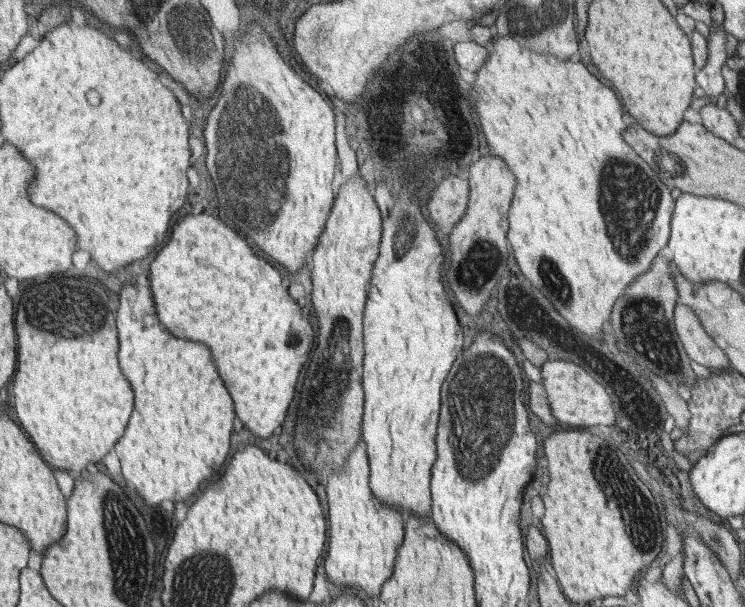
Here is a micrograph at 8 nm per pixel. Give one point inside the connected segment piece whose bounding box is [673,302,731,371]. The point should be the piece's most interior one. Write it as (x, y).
(700, 348)

